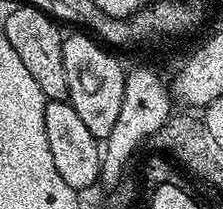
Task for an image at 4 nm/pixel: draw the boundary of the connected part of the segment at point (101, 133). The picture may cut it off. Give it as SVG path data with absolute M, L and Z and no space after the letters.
M76 31L71 35L65 36L64 46L62 47L62 55L64 56L64 62L66 63L66 83L68 84L68 102L74 107L74 111L78 111L78 115L82 118L82 123L90 131L90 135L94 135L97 139L107 139L110 135L110 131L114 131L114 123L118 123L118 111L122 111L122 95L124 94L124 79L126 76L125 66L120 66L120 61L115 57L115 52L109 51L96 37L89 35L84 31Z

